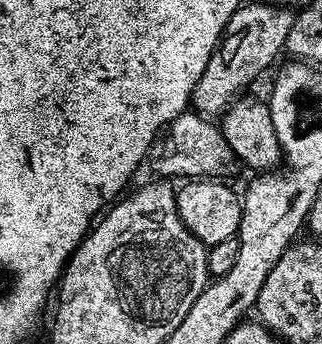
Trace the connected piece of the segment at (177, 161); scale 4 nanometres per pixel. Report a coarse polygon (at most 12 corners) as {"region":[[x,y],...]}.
{"region":[[194,111],[151,146],[159,179],[215,179],[237,158]]}

